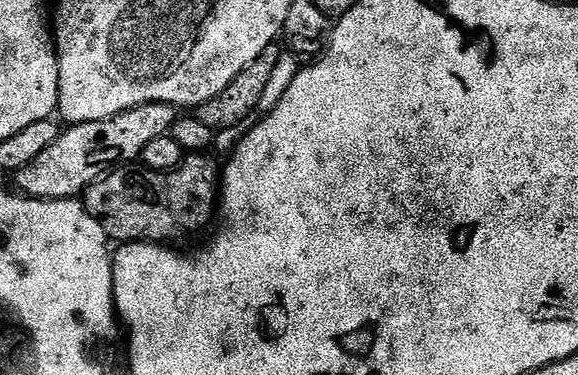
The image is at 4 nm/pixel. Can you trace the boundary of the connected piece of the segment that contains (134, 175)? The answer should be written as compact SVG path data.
M189 154L182 159L178 168L170 172L150 172L141 166L122 166L89 185L83 193L85 208L103 226L105 235L113 242L144 242L165 244L177 242L215 220L219 208L222 165L216 164L209 154Z

